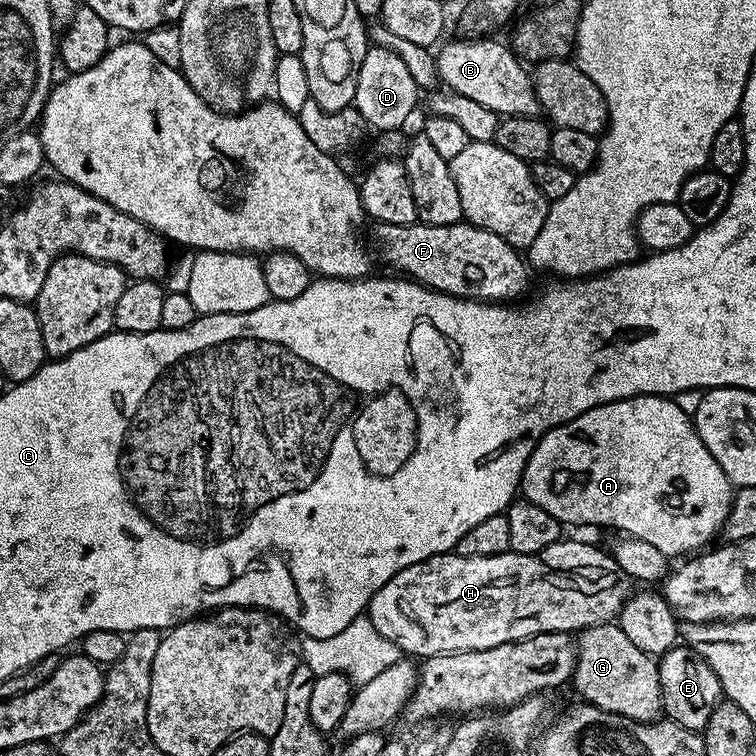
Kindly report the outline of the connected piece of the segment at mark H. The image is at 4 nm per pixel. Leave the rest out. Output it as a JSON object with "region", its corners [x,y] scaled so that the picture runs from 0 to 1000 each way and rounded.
{"region":[[[742,712],[726,725],[710,730],[706,735],[685,733],[673,728],[657,735],[608,737],[603,734],[602,729],[595,729],[585,731],[583,735],[563,738],[558,743],[553,743],[548,749],[537,749],[537,754],[521,759],[521,765],[516,765],[516,770],[511,770],[511,775],[505,775],[505,780],[500,780],[500,786],[495,786],[495,791],[487,798],[484,813],[488,820],[495,823],[495,831],[500,833],[500,839],[505,839],[505,844],[516,844],[516,849],[521,849],[521,854],[526,854],[530,864],[538,865],[545,870],[552,870],[550,868],[565,870],[569,868],[583,868],[585,865],[601,865],[602,862],[620,862],[622,860],[648,860],[653,854],[664,854],[669,849],[700,847],[702,841],[710,841],[718,836],[762,839],[766,837],[769,831],[779,831],[787,825],[802,825],[813,821],[820,813],[821,803],[829,796],[837,782],[837,766],[820,751],[813,738],[800,726],[798,730],[796,726],[787,725],[783,720],[771,720],[767,714]]]}

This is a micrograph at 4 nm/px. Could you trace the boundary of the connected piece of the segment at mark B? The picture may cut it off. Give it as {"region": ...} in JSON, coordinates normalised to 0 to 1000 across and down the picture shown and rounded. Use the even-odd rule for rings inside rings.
{"region":[[[656,50],[607,52],[598,53],[594,58],[583,57],[582,69],[579,63],[575,70],[581,107],[597,123],[628,132],[663,155],[716,152],[705,102],[700,91],[698,95],[693,91],[697,89],[671,57],[660,58]]]}

